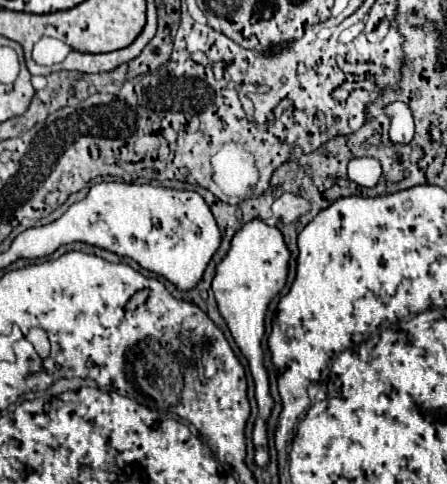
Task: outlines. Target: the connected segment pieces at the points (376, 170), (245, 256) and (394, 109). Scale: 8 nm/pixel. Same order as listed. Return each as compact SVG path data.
M354 158L348 164L348 178L362 188L374 188L382 178L382 168L376 158Z
M252 220L244 224L236 236L232 238L232 246L226 254L226 258L216 266L216 276L212 280L214 298L218 304L218 310L222 318L226 320L232 338L240 346L242 354L248 358L250 372L254 376L256 384L256 402L258 402L258 420L252 432L254 438L254 462L258 466L266 466L270 462L268 454L268 434L266 434L266 422L270 418L270 412L274 408L274 400L268 390L268 372L264 368L264 354L260 348L260 340L264 336L264 316L270 300L284 288L286 276L288 276L288 260L290 252L284 244L284 238L280 230L264 224L262 220Z
M394 102L394 104L386 106L386 112L392 118L392 126L390 126L392 142L396 142L396 146L404 146L404 144L412 142L414 120L412 120L412 114L410 114L408 106L402 104L402 102Z

